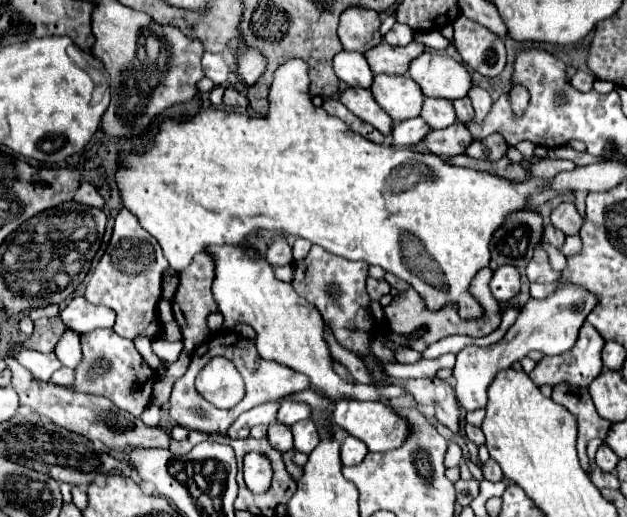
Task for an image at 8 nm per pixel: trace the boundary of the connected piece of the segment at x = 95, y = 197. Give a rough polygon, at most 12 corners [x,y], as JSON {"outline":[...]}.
{"outline":[[94,185],[78,187],[74,201],[82,205],[104,207],[102,195]]}

